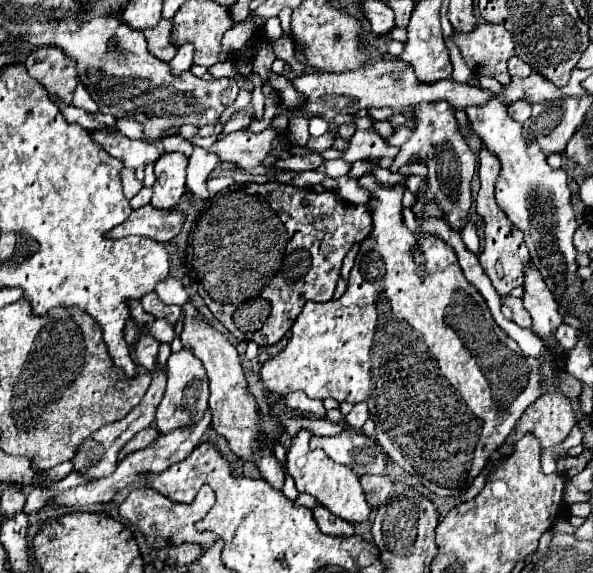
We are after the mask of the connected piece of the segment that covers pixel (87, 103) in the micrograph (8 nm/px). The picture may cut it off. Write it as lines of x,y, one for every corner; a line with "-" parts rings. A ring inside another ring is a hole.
78,81
76,89
74,89
74,93
72,93
72,105
82,107
84,111
88,111
88,113
92,113
92,115
100,113
98,105
94,103
94,99
90,97
90,93
88,93
88,91
86,91
86,87
82,87
82,85
84,85
84,83
82,83
82,81

